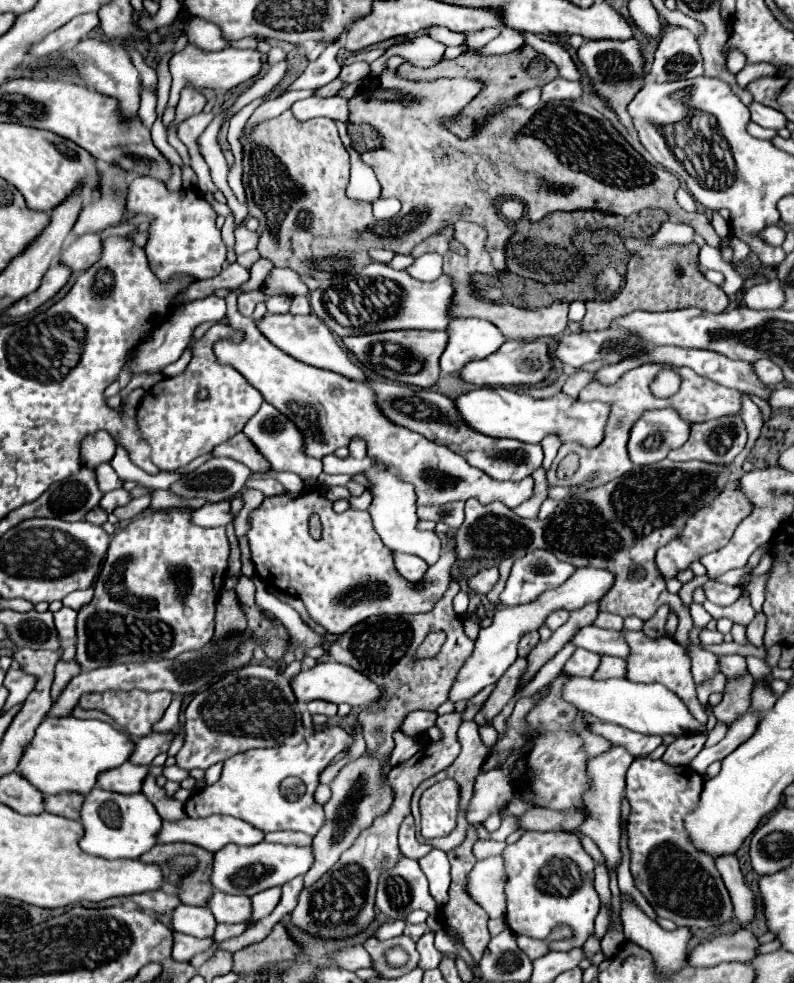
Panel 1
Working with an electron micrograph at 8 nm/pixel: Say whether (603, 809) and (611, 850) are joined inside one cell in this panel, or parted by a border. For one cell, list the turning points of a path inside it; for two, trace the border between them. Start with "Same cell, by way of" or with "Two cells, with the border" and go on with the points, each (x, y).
Same cell, by way of (605, 829)

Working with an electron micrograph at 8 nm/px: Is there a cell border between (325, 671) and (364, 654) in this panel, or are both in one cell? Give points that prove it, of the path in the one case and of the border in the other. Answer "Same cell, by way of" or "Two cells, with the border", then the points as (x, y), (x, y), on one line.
Two cells, with the border (328, 657), (355, 668), (358, 672), (371, 678), (376, 684), (379, 684), (380, 688), (384, 691), (384, 695), (376, 703), (362, 709)

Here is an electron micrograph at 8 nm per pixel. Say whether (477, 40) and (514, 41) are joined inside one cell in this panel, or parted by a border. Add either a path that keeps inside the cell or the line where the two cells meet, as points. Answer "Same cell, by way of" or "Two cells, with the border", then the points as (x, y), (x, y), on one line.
Two cells, with the border (475, 51), (477, 49), (483, 48), (486, 44), (489, 44), (494, 38), (496, 38), (496, 36), (500, 34), (501, 28)

